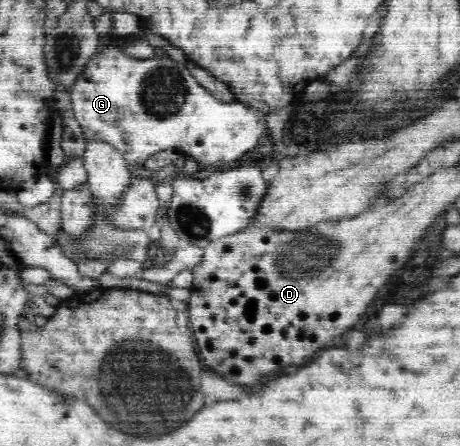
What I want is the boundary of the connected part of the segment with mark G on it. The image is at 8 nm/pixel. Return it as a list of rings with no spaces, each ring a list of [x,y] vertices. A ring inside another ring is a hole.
[[[108,47],[91,57],[84,71],[78,75],[69,91],[72,109],[76,121],[81,125],[85,141],[103,138],[124,156],[129,164],[141,164],[151,155],[166,149],[180,149],[188,152],[201,168],[211,166],[213,171],[228,168],[232,161],[241,159],[256,145],[264,129],[266,118],[263,113],[238,103],[222,103],[188,71],[187,67],[173,59],[154,56],[150,59],[138,59],[128,56],[123,49]]]

